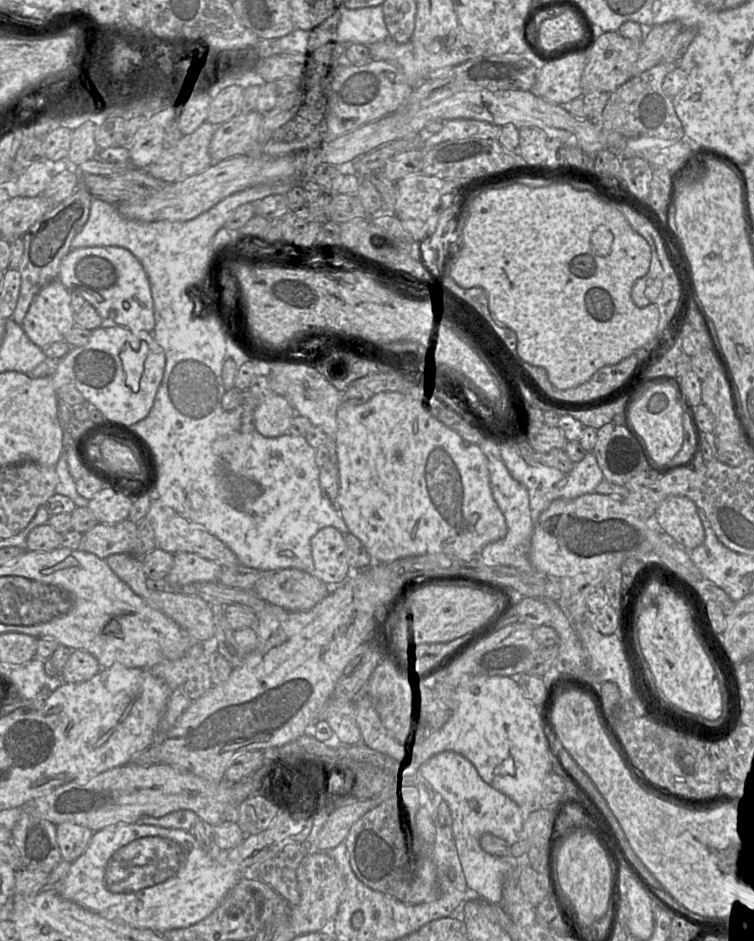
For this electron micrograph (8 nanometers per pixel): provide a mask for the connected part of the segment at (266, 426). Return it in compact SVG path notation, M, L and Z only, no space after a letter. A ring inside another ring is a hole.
M276 394L267 396L256 408L253 416L255 430L265 438L276 438L287 433L296 415L289 402Z

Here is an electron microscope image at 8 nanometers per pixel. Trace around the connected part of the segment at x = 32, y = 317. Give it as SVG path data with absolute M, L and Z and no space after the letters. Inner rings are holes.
M58 279L46 285L32 301L20 326L40 348L65 341L76 326L71 291Z

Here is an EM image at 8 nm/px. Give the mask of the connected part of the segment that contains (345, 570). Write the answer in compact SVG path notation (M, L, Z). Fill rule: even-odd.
M333 527L319 530L311 539L314 576L329 587L337 587L352 572L346 560L344 534Z

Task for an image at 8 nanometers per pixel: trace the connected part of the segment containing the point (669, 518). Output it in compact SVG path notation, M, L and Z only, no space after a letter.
M687 497L664 500L655 512L661 530L685 550L692 550L705 539L705 530L697 506Z

